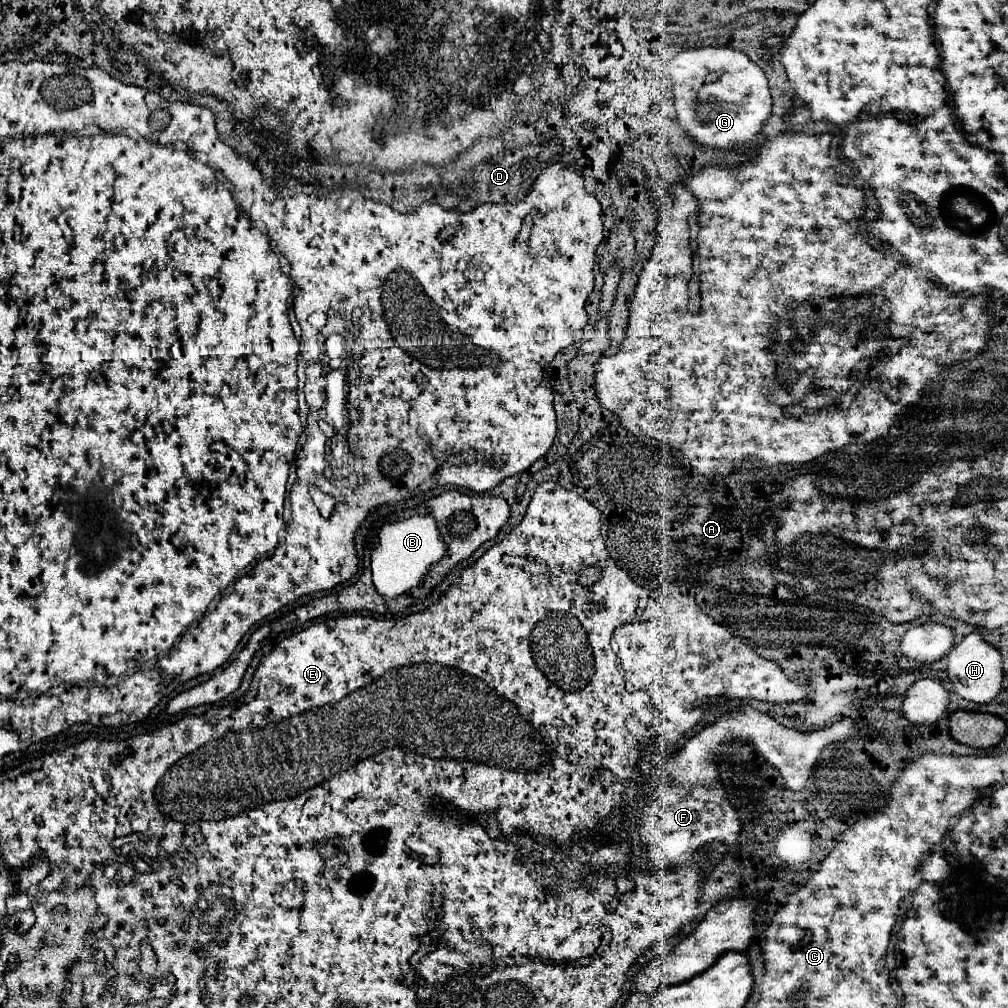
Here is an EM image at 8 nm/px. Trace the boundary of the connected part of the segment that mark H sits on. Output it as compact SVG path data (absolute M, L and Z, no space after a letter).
M978 632L968 634L958 646L948 652L948 678L954 686L954 692L970 702L992 702L994 696L1002 690L1004 670L1002 670L1002 656L1000 652L986 642Z

